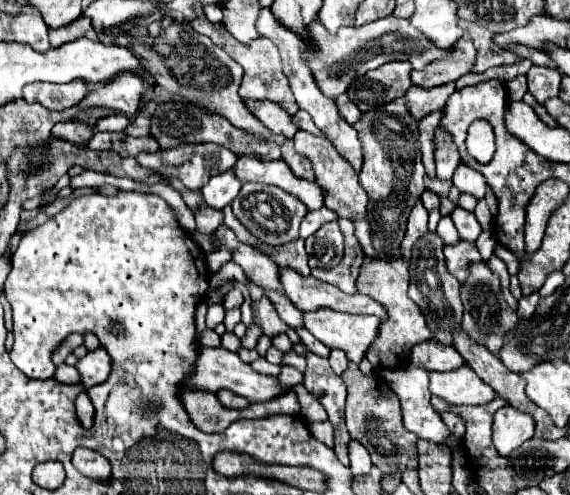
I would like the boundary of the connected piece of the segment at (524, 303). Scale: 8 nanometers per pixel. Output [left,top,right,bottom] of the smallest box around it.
[518,293,540,319]

